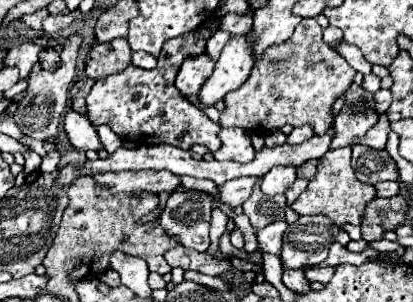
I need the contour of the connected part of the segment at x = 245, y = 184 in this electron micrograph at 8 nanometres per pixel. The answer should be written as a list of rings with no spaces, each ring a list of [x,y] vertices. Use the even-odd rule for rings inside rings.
[[[234,178],[234,180],[224,182],[222,186],[218,186],[220,204],[230,206],[232,210],[236,206],[242,206],[244,200],[248,200],[254,182],[256,182],[256,178]]]

